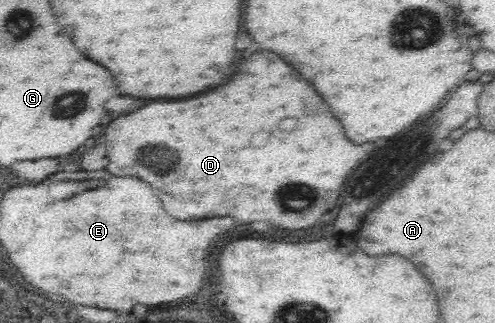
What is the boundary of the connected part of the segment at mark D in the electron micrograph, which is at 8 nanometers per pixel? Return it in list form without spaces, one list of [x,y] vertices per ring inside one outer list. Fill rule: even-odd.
[[[258,51],[250,59],[244,59],[232,75],[232,81],[226,81],[224,89],[220,87],[186,101],[150,103],[126,117],[114,119],[104,131],[104,143],[108,151],[106,171],[116,177],[138,177],[150,183],[166,213],[180,221],[230,215],[242,223],[270,221],[282,229],[316,225],[322,213],[336,207],[346,177],[376,149],[376,143],[352,145],[344,137],[340,123],[330,115],[322,97],[300,73],[272,51]],[[284,117],[298,119],[298,127],[292,133],[278,129],[278,121]],[[166,153],[174,157],[172,163],[162,163],[162,167],[158,167],[158,161],[168,157]]]

